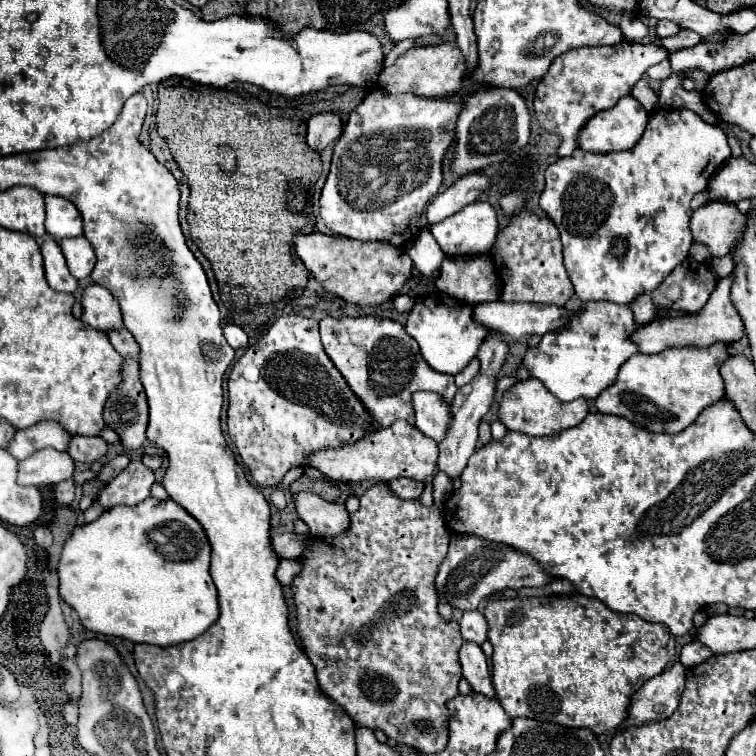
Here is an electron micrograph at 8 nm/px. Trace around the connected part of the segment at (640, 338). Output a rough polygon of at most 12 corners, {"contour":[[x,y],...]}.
{"contour":[[722,278],[696,314],[630,334],[640,354],[738,342],[744,322]]}

